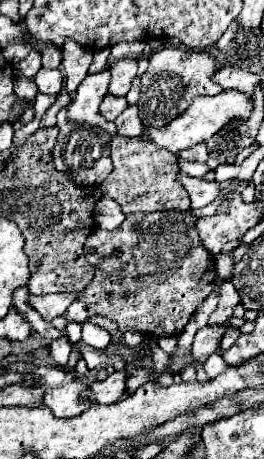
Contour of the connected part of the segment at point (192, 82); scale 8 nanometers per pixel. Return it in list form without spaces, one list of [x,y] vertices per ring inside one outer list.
[[[161,49],[149,57],[147,71],[141,77],[139,93],[139,111],[143,125],[163,127],[169,119],[181,115],[197,95],[215,95],[221,93],[221,85],[215,83],[215,73],[221,67],[219,59],[207,51],[185,51],[185,49]]]

